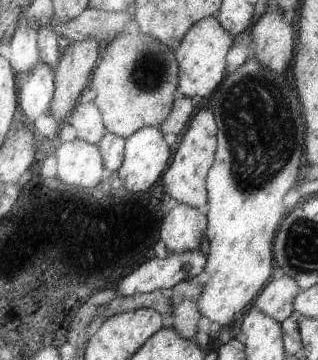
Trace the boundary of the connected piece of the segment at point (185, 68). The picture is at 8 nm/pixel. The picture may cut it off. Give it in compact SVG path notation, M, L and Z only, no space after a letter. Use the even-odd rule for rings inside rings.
M206 17L196 22L176 49L180 67L179 93L182 97L214 97L224 77L227 76L228 54L232 45L232 36L217 17Z

